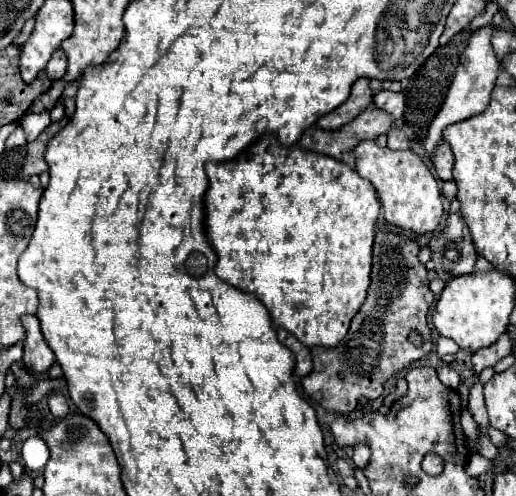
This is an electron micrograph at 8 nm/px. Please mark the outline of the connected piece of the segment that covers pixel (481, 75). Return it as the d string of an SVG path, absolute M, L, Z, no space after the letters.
M482 27L478 29L468 45L466 45L466 51L462 53L462 59L460 59L460 65L456 69L456 75L454 75L454 81L448 89L448 95L446 95L446 101L442 103L440 111L436 113L436 117L432 119L430 127L428 127L428 135L424 139L424 149L428 153L428 157L432 159L438 143L442 141L442 131L452 125L452 123L458 123L458 121L464 121L464 119L470 119L474 115L480 115L488 103L490 103L490 95L492 95L492 89L496 85L496 77L498 77L498 71L500 71L500 63L494 55L494 49L490 45L490 37L492 37L492 27Z

